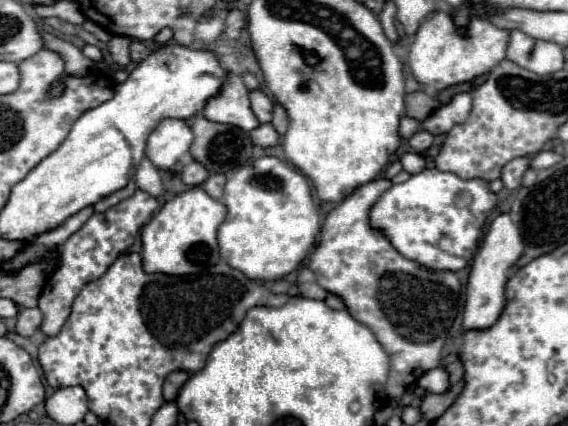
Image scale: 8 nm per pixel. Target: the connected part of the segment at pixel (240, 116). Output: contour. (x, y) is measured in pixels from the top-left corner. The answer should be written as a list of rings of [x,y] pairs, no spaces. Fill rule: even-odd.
[[[232,71],[230,79],[226,79],[226,87],[222,87],[222,91],[218,91],[218,95],[206,103],[206,111],[202,111],[202,115],[206,115],[206,119],[214,119],[216,123],[228,123],[244,131],[260,125],[250,109],[248,89],[244,87],[240,75]]]

